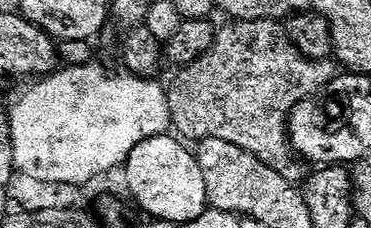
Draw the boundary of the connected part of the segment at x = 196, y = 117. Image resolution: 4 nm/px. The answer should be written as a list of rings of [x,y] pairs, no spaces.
[[[271,18],[253,22],[232,20],[227,24],[229,26],[221,25],[217,29],[215,44],[201,58],[183,67],[177,73],[180,75],[173,80],[172,87],[167,87],[171,125],[175,133],[189,143],[199,144],[208,138],[226,140],[226,144],[235,144],[250,152],[250,156],[258,156],[258,160],[262,160],[266,168],[274,168],[278,176],[294,184],[303,183],[306,178],[306,163],[288,139],[288,117],[299,102],[319,95],[324,87],[338,77],[337,63],[332,60],[310,60],[302,56],[302,52],[294,48],[283,25]]]

